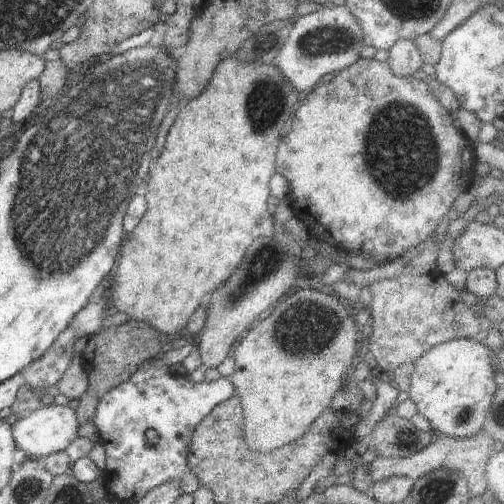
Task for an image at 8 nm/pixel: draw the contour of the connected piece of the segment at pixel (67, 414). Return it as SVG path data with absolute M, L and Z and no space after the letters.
M54 402L42 406L33 412L20 417L13 426L12 434L17 447L22 448L26 458L37 459L44 455L51 455L64 451L70 443L78 437L78 410L69 405L56 405Z

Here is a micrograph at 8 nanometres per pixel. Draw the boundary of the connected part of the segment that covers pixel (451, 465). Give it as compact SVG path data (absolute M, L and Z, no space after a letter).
M478 431L473 437L452 438L448 435L434 436L433 441L424 450L420 450L412 456L397 459L392 457L377 456L371 463L365 466L367 476L379 481L394 475L411 478L413 482L421 476L428 474L436 469L450 469L460 471L467 480L472 499L480 497L487 485L486 465L488 464L490 454L492 454L492 438L486 434L486 431Z

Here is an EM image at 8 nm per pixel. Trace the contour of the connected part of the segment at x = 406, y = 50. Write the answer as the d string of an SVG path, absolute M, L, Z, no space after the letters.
M408 39L394 43L394 46L389 50L387 63L397 77L412 77L416 70L420 70L424 66L419 50L413 41Z

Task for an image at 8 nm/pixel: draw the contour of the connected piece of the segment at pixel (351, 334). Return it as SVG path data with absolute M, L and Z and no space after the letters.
M296 287L292 290L294 294L288 295L288 302L284 302L283 299L276 310L262 322L258 322L254 328L249 328L249 330L242 336L242 338L235 345L231 355L235 359L235 370L234 374L230 376L231 382L235 386L235 395L240 398L243 406L243 422L244 422L244 432L246 432L246 442L250 448L258 450L258 452L270 452L274 448L280 448L284 444L288 444L290 440L296 440L298 436L302 436L302 432L306 432L306 428L310 428L310 424L325 411L326 408L330 407L330 401L336 391L340 389L342 385L342 378L346 374L346 370L352 364L352 358L356 355L356 346L360 345L360 332L358 331L359 326L355 322L354 318L354 308L339 297L333 297L326 293L317 291L316 289L306 290Z

